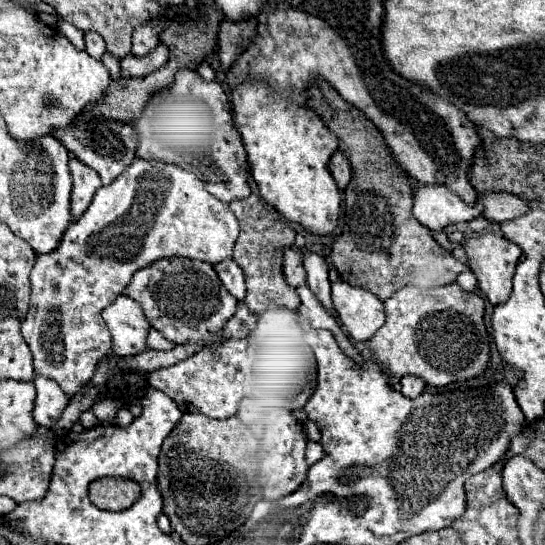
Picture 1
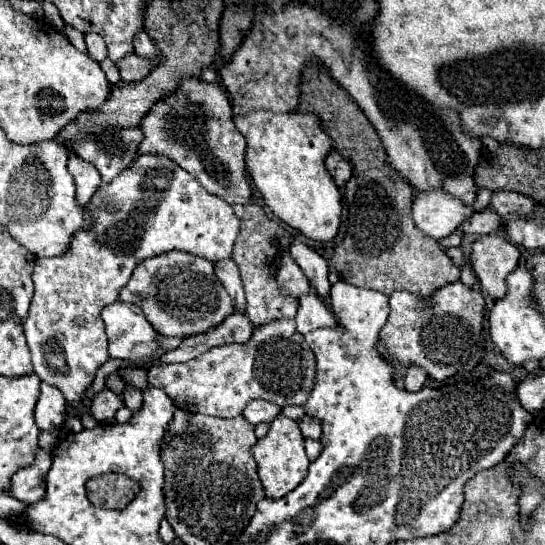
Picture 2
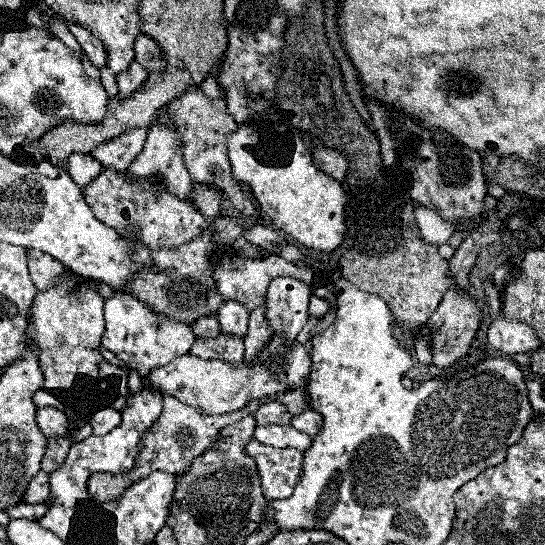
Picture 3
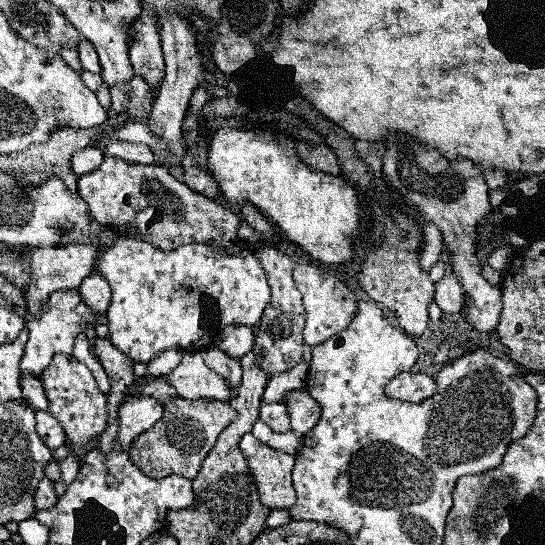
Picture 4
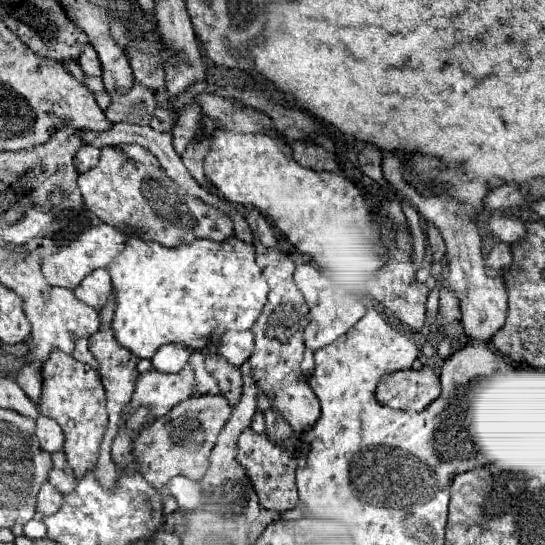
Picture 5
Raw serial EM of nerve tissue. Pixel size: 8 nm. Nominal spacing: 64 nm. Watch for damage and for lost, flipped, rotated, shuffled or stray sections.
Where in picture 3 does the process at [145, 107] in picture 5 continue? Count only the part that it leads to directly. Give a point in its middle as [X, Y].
[129, 81]

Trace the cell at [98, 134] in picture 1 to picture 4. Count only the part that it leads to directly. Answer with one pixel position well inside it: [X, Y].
[135, 153]

